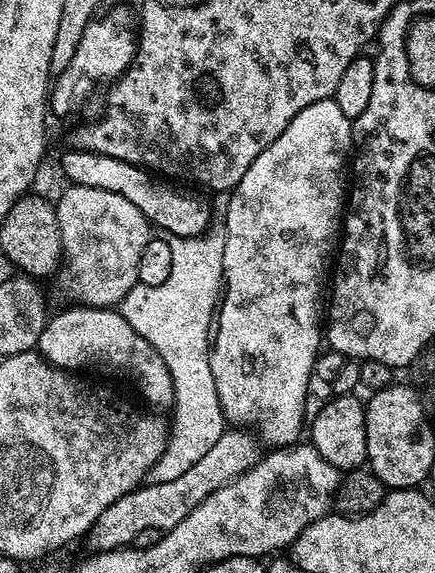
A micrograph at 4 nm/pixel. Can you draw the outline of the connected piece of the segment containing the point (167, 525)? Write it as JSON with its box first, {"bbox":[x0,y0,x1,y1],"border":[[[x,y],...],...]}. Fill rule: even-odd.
{"bbox":[85,430,261,553],"border":[[[224,430],[217,445],[213,445],[213,449],[209,449],[209,453],[205,453],[205,457],[197,461],[197,465],[185,469],[181,477],[164,483],[148,482],[117,497],[117,501],[113,501],[113,505],[109,505],[109,509],[105,509],[101,517],[97,517],[85,536],[85,542],[95,553],[117,551],[120,547],[134,544],[137,533],[142,533],[144,529],[157,529],[160,533],[173,529],[173,525],[185,521],[185,517],[189,517],[189,513],[193,513],[193,509],[197,509],[197,505],[201,505],[205,497],[217,493],[217,489],[229,485],[235,479],[240,479],[260,458],[261,444],[250,430]]]}

